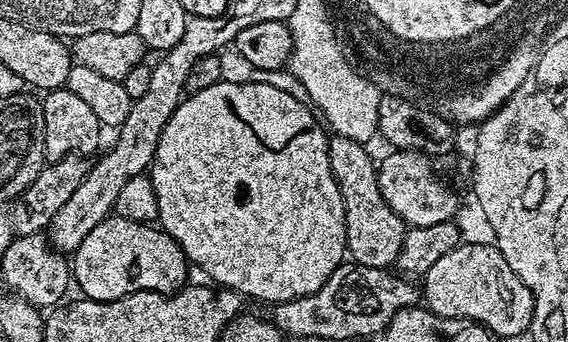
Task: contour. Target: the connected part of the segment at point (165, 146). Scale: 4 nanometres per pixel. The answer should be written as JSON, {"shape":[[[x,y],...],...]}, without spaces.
{"shape":[[[221,81],[217,85],[209,85],[209,89],[190,92],[183,102],[177,105],[173,117],[169,117],[169,125],[165,125],[165,133],[161,133],[161,141],[157,141],[157,153],[151,162],[149,174],[157,197],[158,226],[166,231],[169,237],[173,237],[177,245],[181,245],[181,249],[187,255],[188,264],[195,266],[196,263],[212,279],[208,279],[212,284],[237,291],[248,300],[260,299],[263,303],[274,305],[287,303],[301,295],[317,293],[317,289],[321,289],[321,285],[325,285],[325,281],[329,281],[333,272],[345,262],[347,255],[345,205],[341,189],[329,165],[328,132],[323,132],[324,124],[319,119],[320,124],[315,120],[316,112],[306,102],[291,97],[281,89],[252,81],[227,82]]]}

